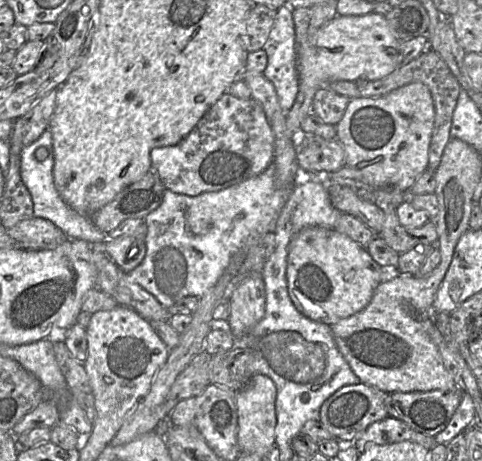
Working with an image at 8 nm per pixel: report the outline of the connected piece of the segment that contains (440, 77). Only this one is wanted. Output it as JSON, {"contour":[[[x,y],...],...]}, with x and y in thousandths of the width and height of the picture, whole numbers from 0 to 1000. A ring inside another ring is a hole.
{"contour":[[[886,104],[867,124],[838,141],[830,141],[807,163],[776,176],[745,171],[737,176],[737,182],[749,210],[786,210],[857,178],[873,178],[884,184],[900,223],[902,252],[890,317],[888,364],[905,369],[913,356],[921,321],[936,302],[938,249],[956,197],[948,169],[938,161],[915,121],[894,104]]]}

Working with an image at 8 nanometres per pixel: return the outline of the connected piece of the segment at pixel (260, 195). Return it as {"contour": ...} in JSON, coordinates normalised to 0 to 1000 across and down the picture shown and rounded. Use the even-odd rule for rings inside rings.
{"contour":[[[566,354],[537,380],[452,414],[392,425],[344,410],[330,449],[301,471],[303,551],[297,566],[263,592],[272,610],[313,636],[344,670],[359,666],[380,644],[419,644],[450,614],[483,553],[523,501],[533,501],[539,510],[571,501],[577,473],[573,456],[560,447],[571,412]]]}

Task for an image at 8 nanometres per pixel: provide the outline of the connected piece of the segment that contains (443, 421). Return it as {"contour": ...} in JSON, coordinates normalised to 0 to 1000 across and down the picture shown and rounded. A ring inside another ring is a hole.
{"contour":[[[936,846],[820,850],[805,861],[805,902],[888,946],[905,946],[929,922],[963,850]]]}

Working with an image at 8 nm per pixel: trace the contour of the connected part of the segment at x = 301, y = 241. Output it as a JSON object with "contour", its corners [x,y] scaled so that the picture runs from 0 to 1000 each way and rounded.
{"contour":[[[647,490],[624,499],[604,523],[595,566],[593,601],[600,640],[631,685],[645,694],[691,705],[753,672],[770,653],[782,620],[801,603],[793,581],[759,538],[697,497]]]}

